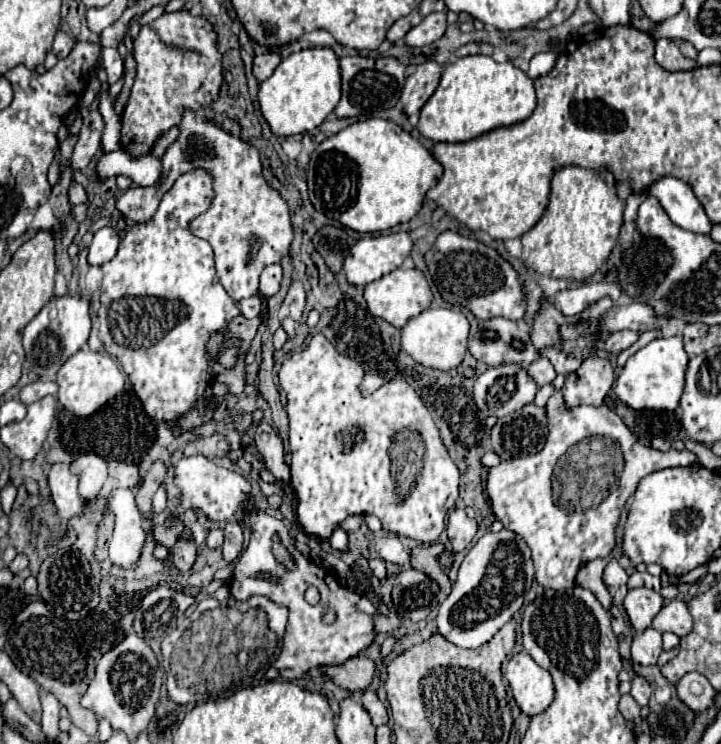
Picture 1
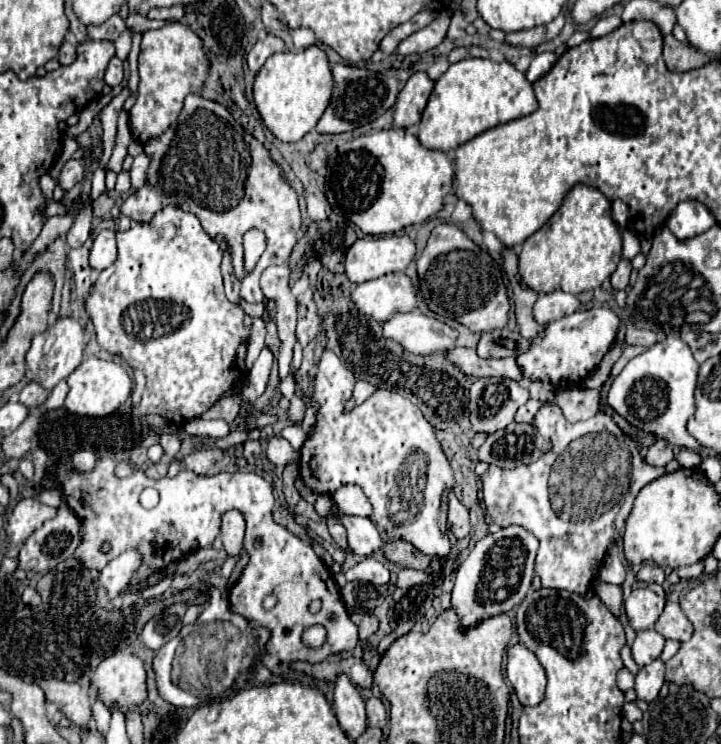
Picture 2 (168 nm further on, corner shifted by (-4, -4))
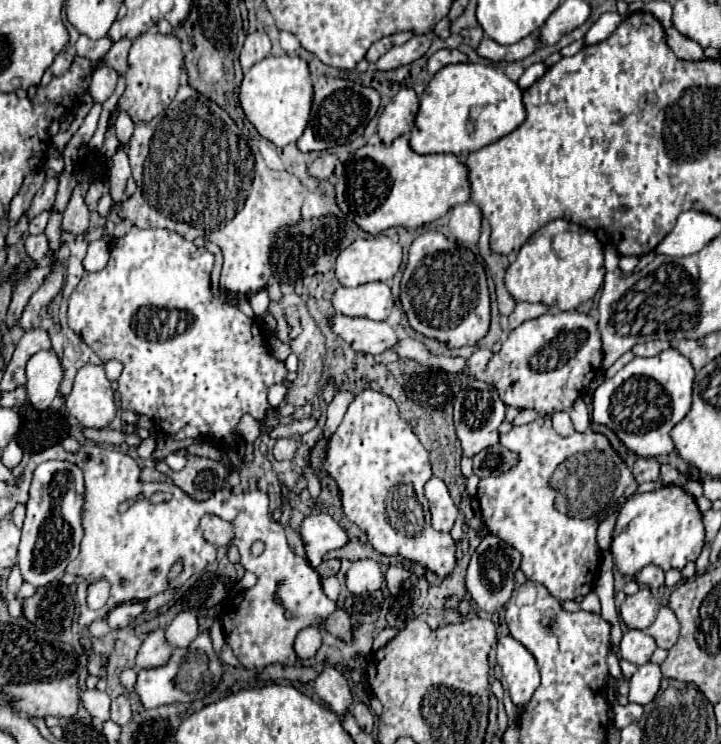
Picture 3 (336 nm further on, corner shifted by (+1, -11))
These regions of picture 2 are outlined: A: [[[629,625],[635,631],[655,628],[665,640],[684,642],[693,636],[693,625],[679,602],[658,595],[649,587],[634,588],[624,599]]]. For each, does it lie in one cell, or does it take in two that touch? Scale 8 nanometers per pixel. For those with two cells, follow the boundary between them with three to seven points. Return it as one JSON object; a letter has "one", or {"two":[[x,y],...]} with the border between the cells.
{"A":{"two":[[667,597],[663,610],[654,623],[654,627]]}}

